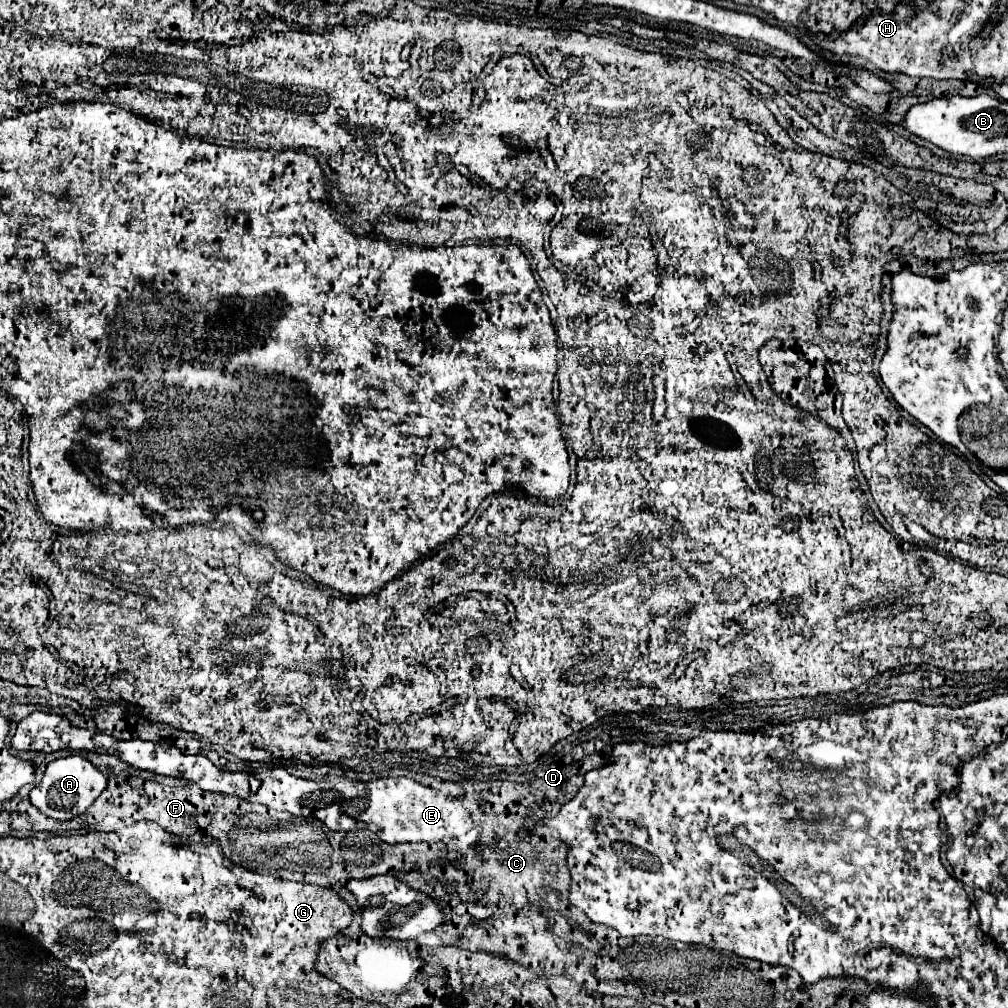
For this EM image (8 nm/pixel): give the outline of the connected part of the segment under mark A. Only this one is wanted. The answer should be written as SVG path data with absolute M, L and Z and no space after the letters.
M74 753L48 763L40 785L30 791L30 801L48 817L68 821L72 817L82 815L100 797L106 785L108 785L106 775L100 773L86 757L82 757L80 753Z

